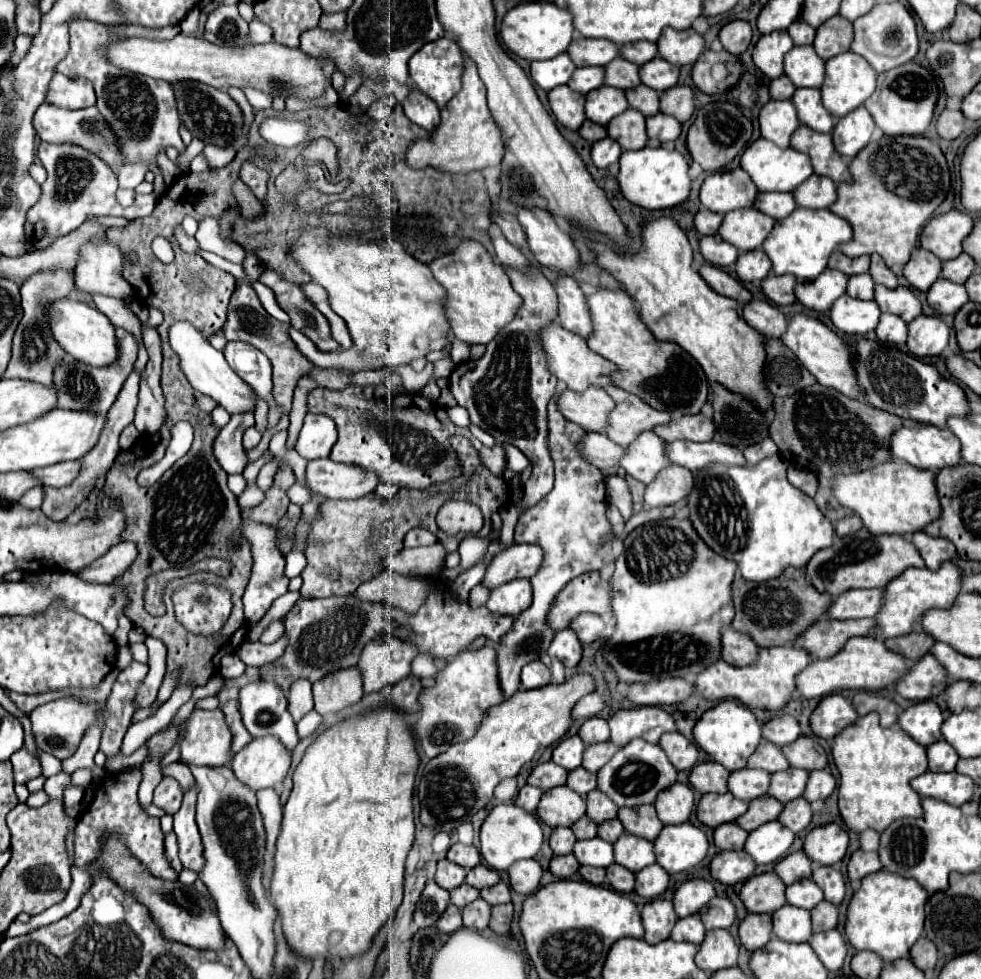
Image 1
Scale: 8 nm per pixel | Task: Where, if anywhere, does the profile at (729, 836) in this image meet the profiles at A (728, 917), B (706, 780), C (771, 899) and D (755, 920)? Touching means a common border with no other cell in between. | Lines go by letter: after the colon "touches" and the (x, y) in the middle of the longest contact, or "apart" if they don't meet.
A: apart
B: apart
C: apart
D: apart

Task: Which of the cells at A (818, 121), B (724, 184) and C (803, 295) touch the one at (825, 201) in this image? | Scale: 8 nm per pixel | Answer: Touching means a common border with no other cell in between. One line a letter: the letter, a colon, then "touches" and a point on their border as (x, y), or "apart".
A: apart
B: apart
C: apart

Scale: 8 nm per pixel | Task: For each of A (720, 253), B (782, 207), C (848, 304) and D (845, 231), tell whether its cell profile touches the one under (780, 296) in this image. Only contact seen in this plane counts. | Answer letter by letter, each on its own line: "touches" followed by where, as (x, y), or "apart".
A: apart
B: apart
C: apart
D: touches (786, 273)

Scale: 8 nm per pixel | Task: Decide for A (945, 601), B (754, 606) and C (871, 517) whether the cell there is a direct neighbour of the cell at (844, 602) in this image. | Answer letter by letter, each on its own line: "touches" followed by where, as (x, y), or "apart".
A: touches (880, 604)
B: touches (828, 607)
C: apart

